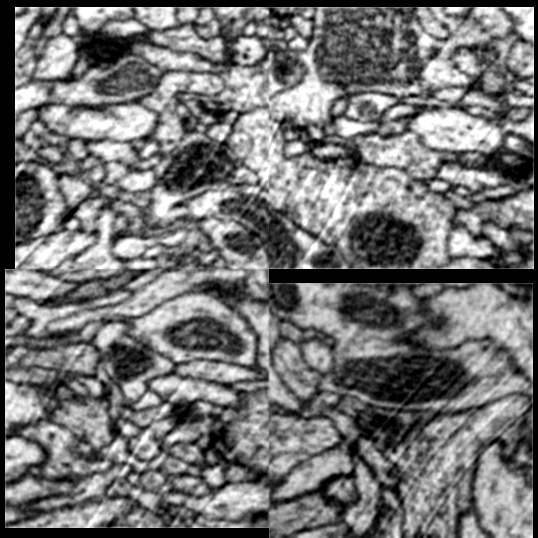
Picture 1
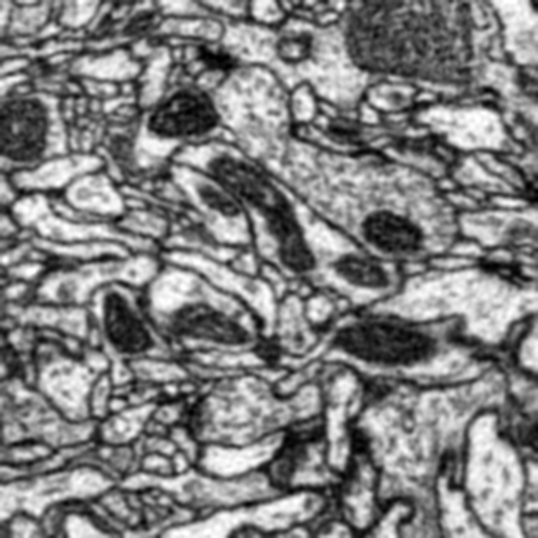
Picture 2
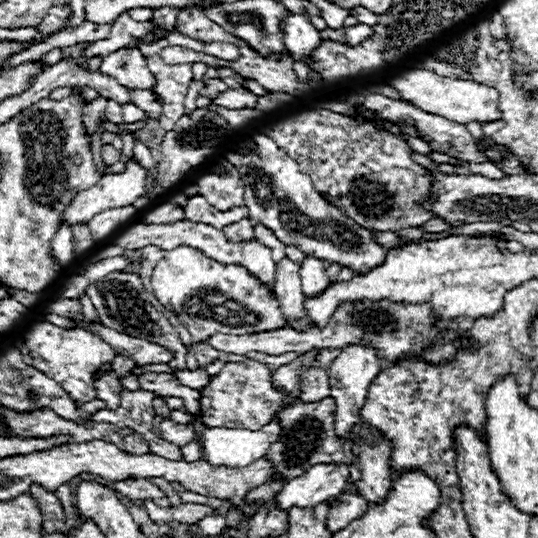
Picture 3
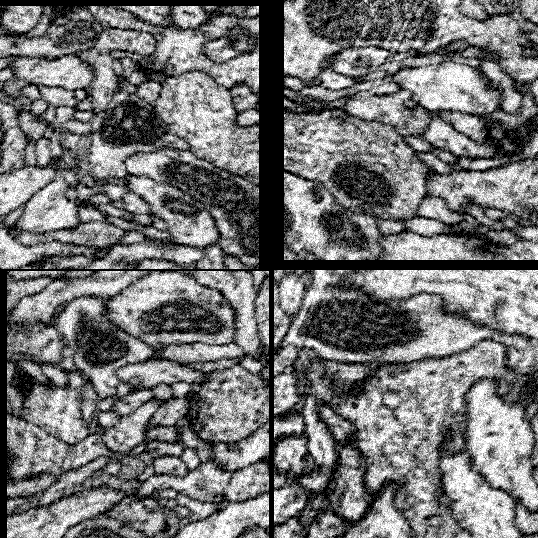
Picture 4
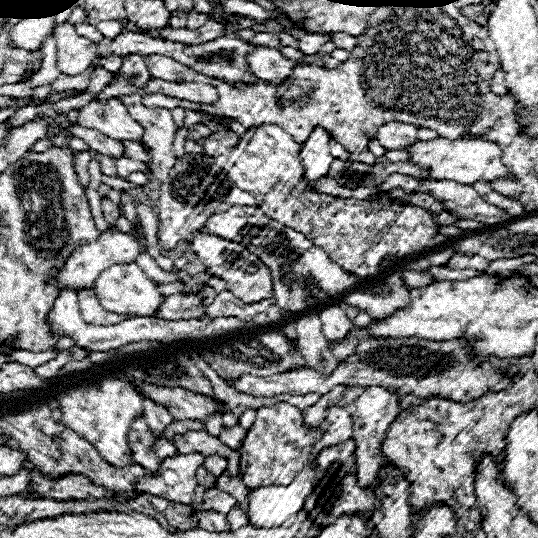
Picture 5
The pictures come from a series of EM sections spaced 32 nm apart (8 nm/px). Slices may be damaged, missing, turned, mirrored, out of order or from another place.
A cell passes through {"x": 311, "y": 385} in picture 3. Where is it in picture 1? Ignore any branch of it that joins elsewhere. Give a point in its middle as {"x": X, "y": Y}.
{"x": 257, "y": 437}

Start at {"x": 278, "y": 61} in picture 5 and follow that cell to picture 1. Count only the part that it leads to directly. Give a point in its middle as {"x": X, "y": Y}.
{"x": 250, "y": 50}

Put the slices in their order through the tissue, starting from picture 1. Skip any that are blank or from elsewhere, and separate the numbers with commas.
1, 4, 2, 5, 3

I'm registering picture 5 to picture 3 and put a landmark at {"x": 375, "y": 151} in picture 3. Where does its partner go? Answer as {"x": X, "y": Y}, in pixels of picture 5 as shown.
{"x": 399, "y": 230}

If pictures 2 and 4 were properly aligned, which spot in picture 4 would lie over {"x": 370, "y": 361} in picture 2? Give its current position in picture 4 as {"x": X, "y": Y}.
{"x": 340, "y": 347}

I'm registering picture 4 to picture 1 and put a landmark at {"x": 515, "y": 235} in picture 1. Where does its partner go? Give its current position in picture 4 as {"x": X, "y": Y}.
{"x": 490, "y": 209}

